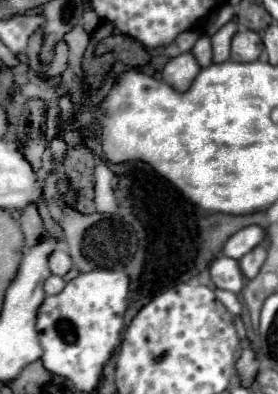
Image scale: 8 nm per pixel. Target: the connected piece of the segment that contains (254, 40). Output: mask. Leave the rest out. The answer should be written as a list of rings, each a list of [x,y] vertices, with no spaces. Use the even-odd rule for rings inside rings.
[[[238,31],[232,39],[232,61],[240,61],[240,63],[250,63],[260,59],[262,55],[262,39],[256,31]]]

